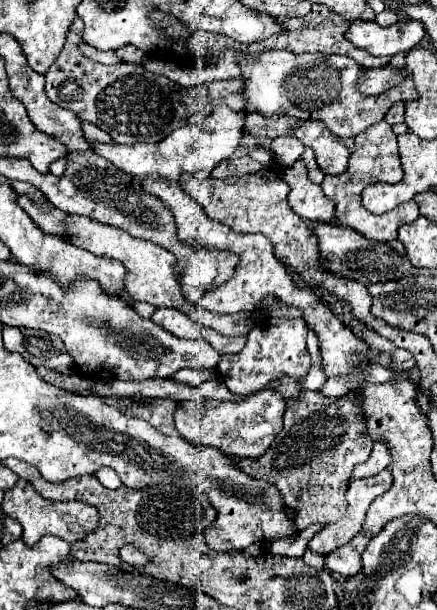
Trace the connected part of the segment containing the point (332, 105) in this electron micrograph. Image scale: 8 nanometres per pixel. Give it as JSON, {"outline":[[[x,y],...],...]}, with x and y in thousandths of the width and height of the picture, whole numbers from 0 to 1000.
{"outline":[[[613,82],[590,95],[549,92],[545,102],[554,125],[563,128],[558,161],[568,164],[568,184],[581,180],[604,190],[659,187],[686,197],[737,197],[773,226],[810,226],[842,207],[870,200],[902,167],[952,164],[952,144],[938,125],[865,157],[833,157],[815,151],[815,131],[824,131],[824,118],[833,118],[833,111],[796,92],[677,92],[654,82]]]}

